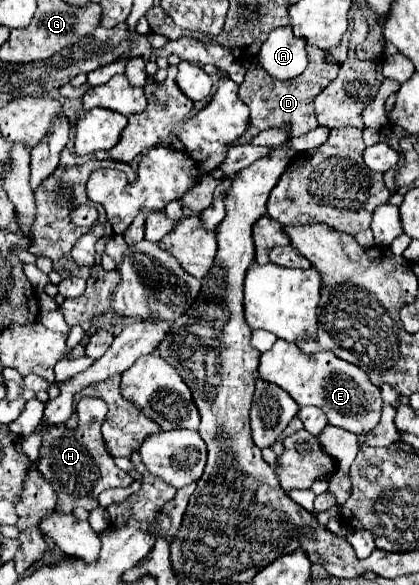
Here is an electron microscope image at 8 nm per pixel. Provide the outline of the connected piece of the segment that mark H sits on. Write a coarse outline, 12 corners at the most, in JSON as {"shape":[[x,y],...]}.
{"shape":[[77,403],[79,425],[43,425],[39,471],[59,513],[93,511],[133,479],[107,453],[107,403]]}

